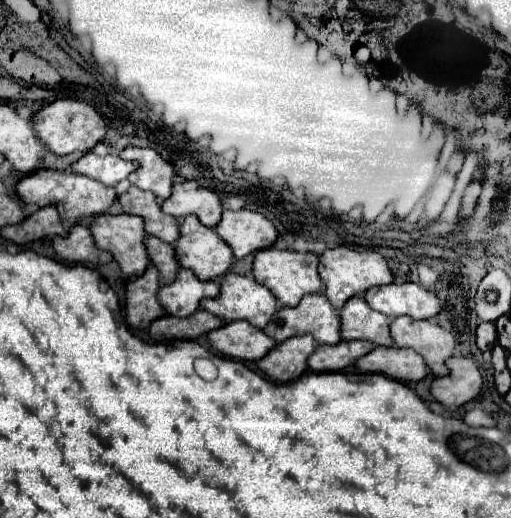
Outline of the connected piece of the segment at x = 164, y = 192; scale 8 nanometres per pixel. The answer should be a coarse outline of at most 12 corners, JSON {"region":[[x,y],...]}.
{"region":[[128,146],[120,158],[140,164],[128,178],[162,200],[172,194],[174,166],[152,148]]}

